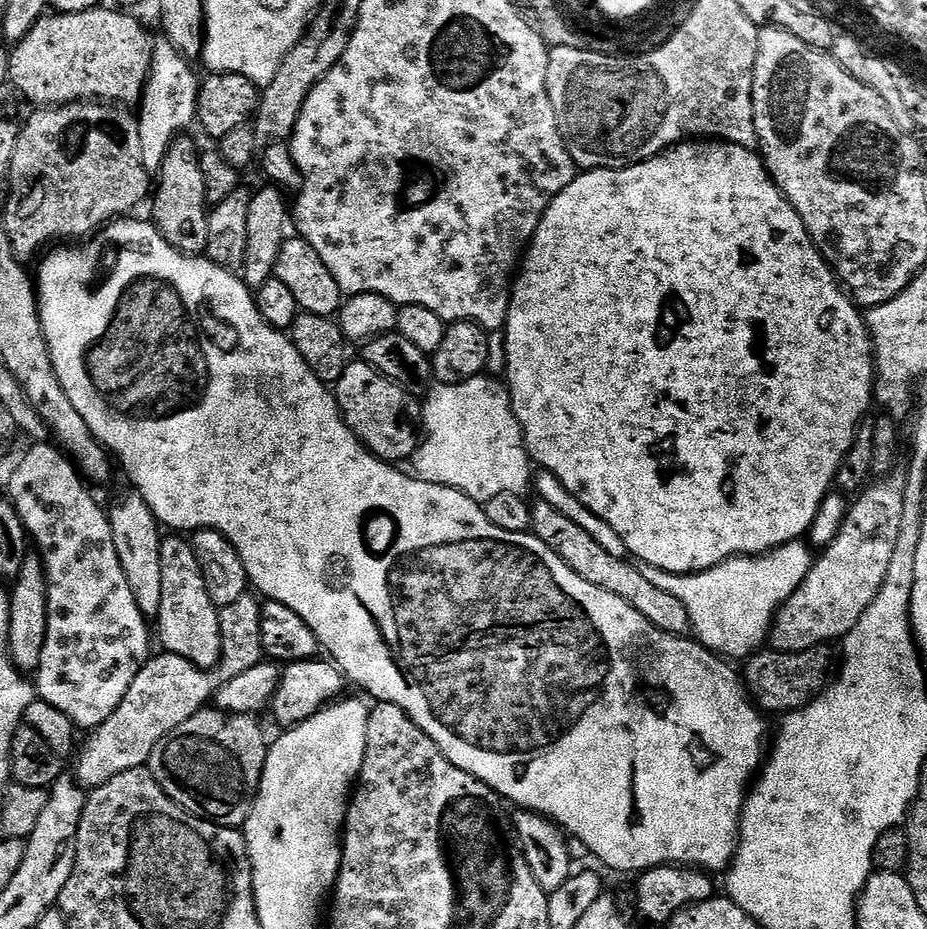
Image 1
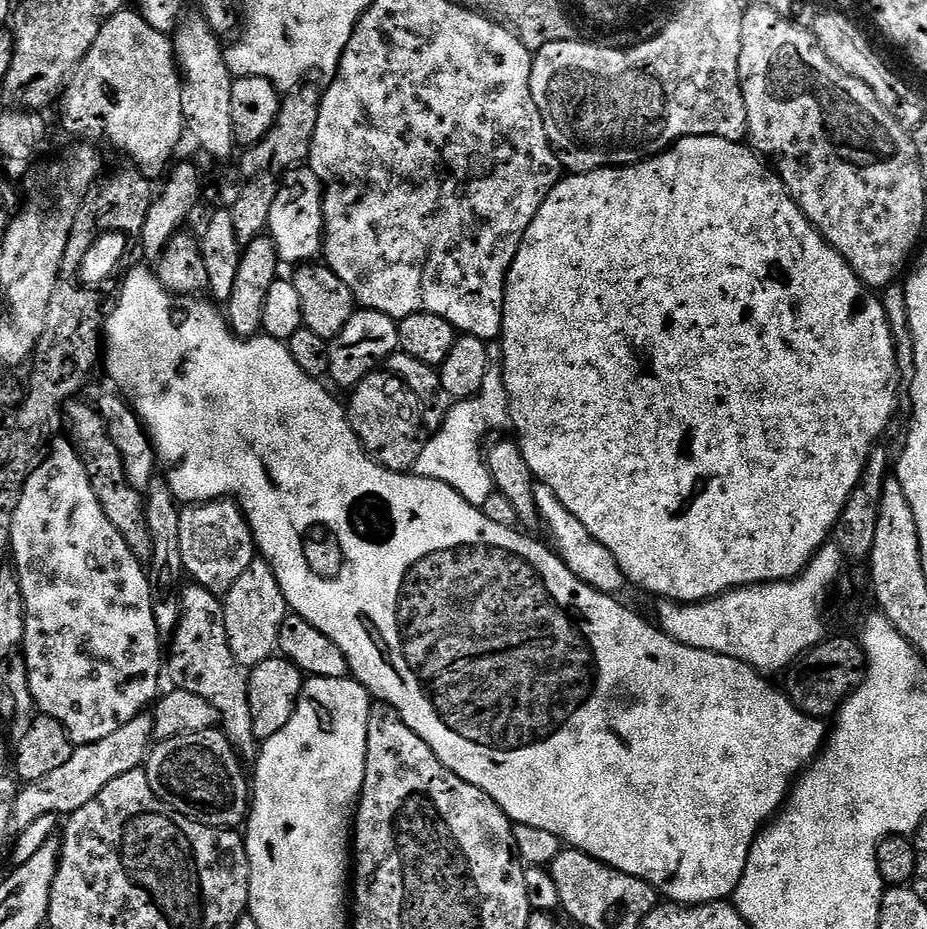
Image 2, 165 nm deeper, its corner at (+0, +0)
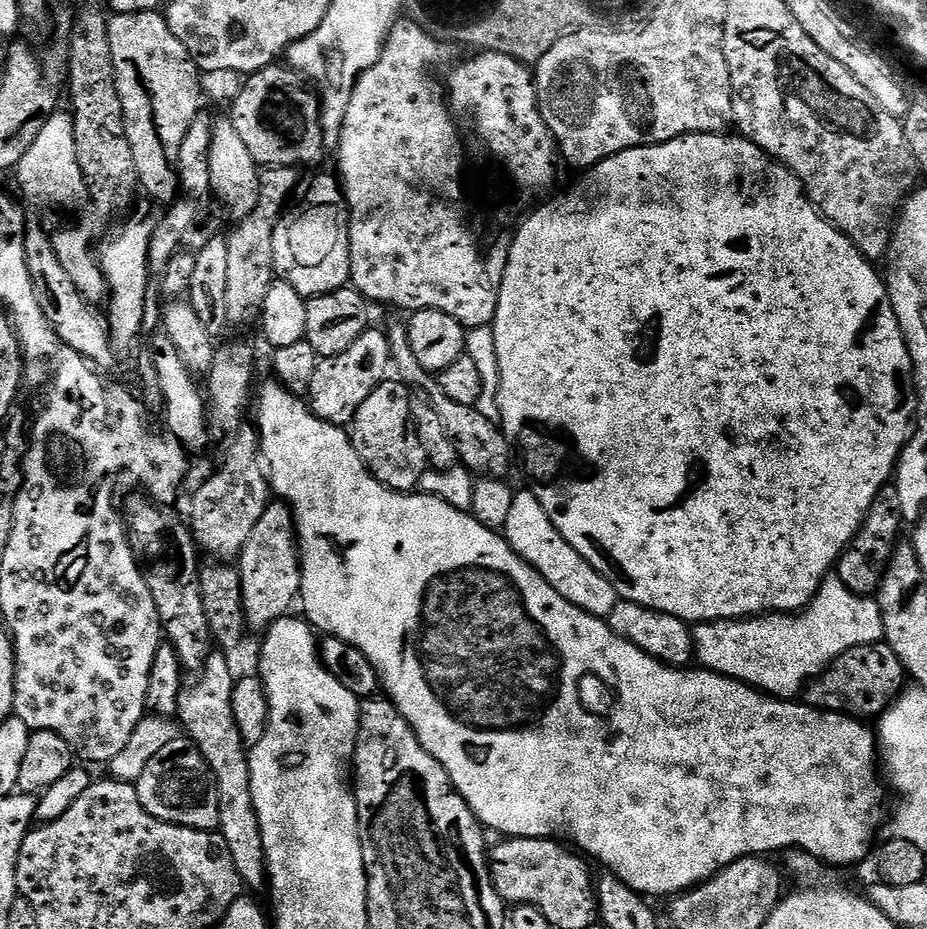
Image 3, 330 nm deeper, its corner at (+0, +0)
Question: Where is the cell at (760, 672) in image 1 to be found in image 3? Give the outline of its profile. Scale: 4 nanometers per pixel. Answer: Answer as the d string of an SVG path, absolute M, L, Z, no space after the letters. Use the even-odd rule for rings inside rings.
M881 642L846 650L846 654L839 656L820 676L808 681L802 700L808 707L822 712L837 712L854 716L861 722L872 722L884 715L905 687L906 673L902 662L898 662L898 654Z

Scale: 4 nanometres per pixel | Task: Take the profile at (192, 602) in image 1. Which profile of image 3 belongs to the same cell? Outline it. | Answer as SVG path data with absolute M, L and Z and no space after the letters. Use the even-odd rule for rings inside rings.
M213 651L206 666L180 691L176 716L186 731L187 739L198 746L202 758L210 766L216 778L218 796L220 798L219 834L226 838L226 846L230 846L230 856L238 866L240 877L249 889L265 887L268 880L268 859L264 853L262 842L262 826L258 822L258 810L254 806L254 794L250 786L249 749L240 737L238 722L234 718L234 686L237 677L232 676L232 668L228 665L225 653Z

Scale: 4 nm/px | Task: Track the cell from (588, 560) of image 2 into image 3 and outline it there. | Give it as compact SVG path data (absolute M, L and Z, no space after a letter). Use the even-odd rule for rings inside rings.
M531 490L516 492L502 535L531 568L538 570L538 574L542 574L542 578L566 598L566 602L601 618L608 617L614 610L618 597L612 583L598 574L598 570L594 570L594 566L590 566L590 562L586 562L586 558L582 558L562 534L558 534L554 522L550 522L550 514L542 510L542 502Z

